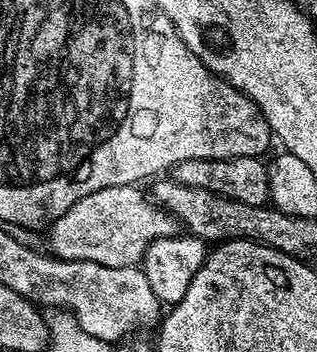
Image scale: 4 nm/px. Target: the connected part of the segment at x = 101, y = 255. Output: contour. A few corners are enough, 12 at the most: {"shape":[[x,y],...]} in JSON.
{"shape":[[138,185],[81,196],[46,227],[52,255],[136,265],[178,220]]}

